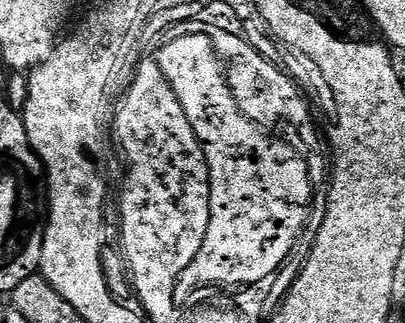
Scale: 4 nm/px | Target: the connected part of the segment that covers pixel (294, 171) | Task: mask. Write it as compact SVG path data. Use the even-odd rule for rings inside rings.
M191 31L172 39L157 52L154 63L160 66L198 140L213 155L208 162L209 226L200 252L173 288L173 302L181 306L194 290L210 284L223 288L229 288L234 282L239 282L244 288L261 285L281 269L279 267L286 258L291 257L294 245L308 223L313 209L314 185L309 176L307 157L292 145L260 132L259 125L241 113L228 86L225 67L208 35Z

